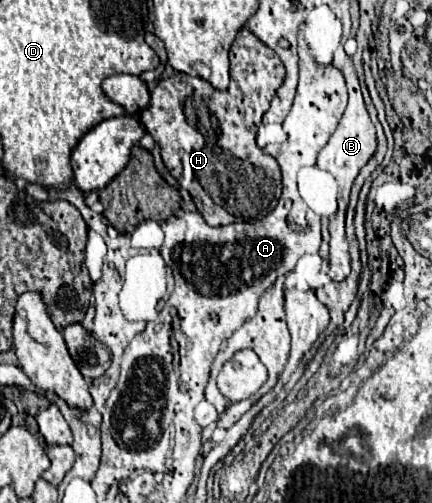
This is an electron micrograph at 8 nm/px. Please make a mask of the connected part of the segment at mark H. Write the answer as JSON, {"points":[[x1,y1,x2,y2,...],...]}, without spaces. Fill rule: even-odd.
{"points":[[241,28,229,50,231,58,231,84,229,90,211,88,209,82,201,78,191,78,189,74,177,74,173,78,161,80,151,92,151,106,139,114,139,122,161,146,161,156,175,180,191,194,199,214,209,226,225,226,233,222,255,222,267,216,277,198,281,196,281,170,273,156,265,154,255,144,255,136,269,104,285,80,285,66,279,56,265,46,249,28]]}

